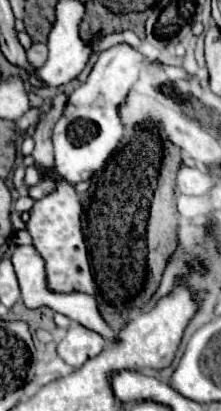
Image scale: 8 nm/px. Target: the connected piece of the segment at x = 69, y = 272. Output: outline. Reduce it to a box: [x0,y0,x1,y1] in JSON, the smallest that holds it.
[26,163,96,294]

